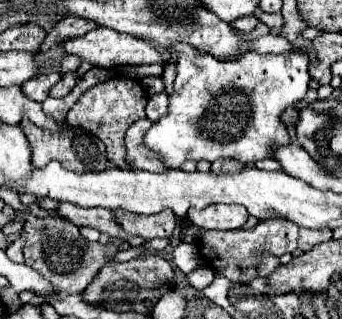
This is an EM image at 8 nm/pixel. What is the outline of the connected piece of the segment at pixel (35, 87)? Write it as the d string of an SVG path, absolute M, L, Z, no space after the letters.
M47 73L47 75L37 75L33 77L33 81L25 81L25 85L21 85L23 93L27 97L31 97L33 101L45 101L49 95L49 89L61 79L61 73Z

